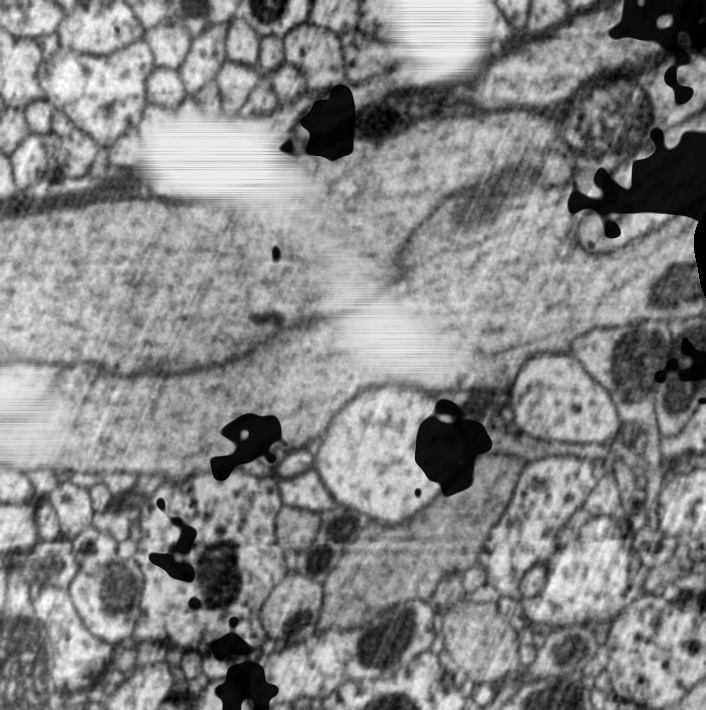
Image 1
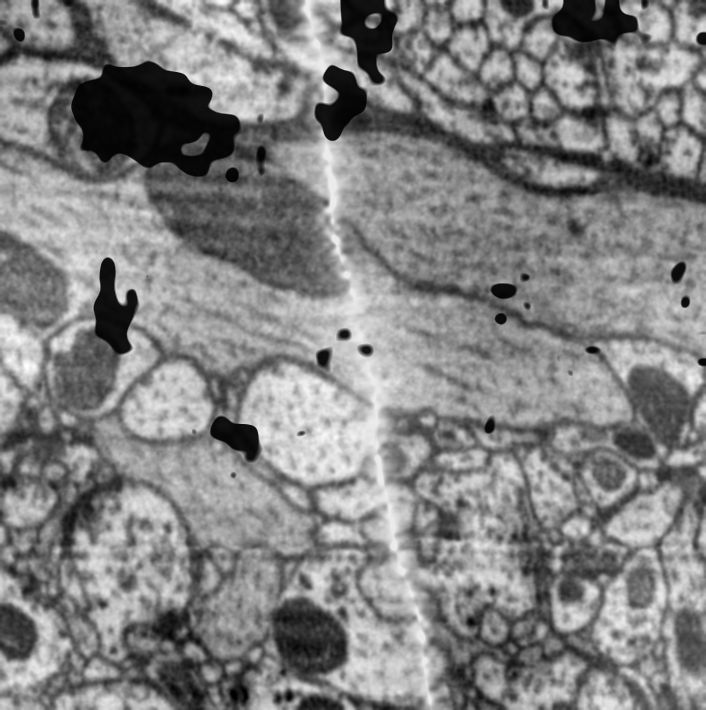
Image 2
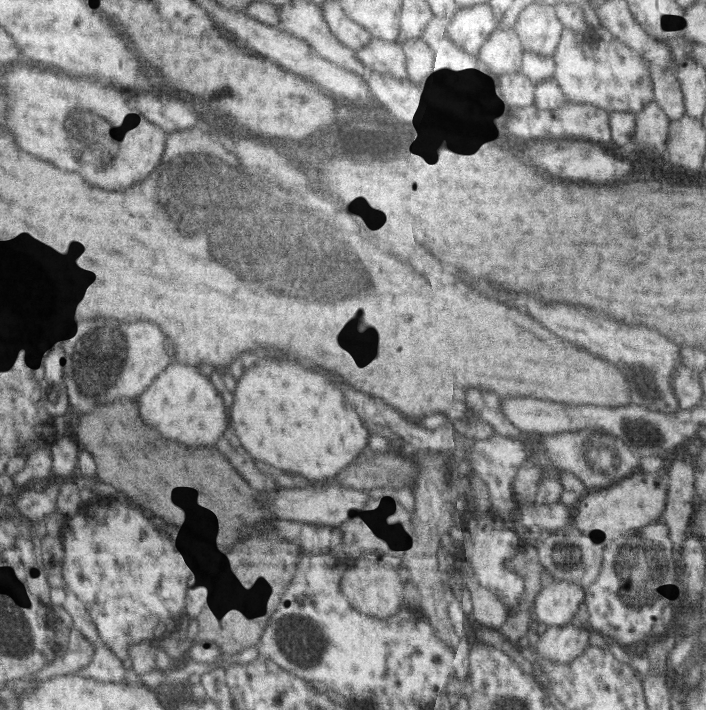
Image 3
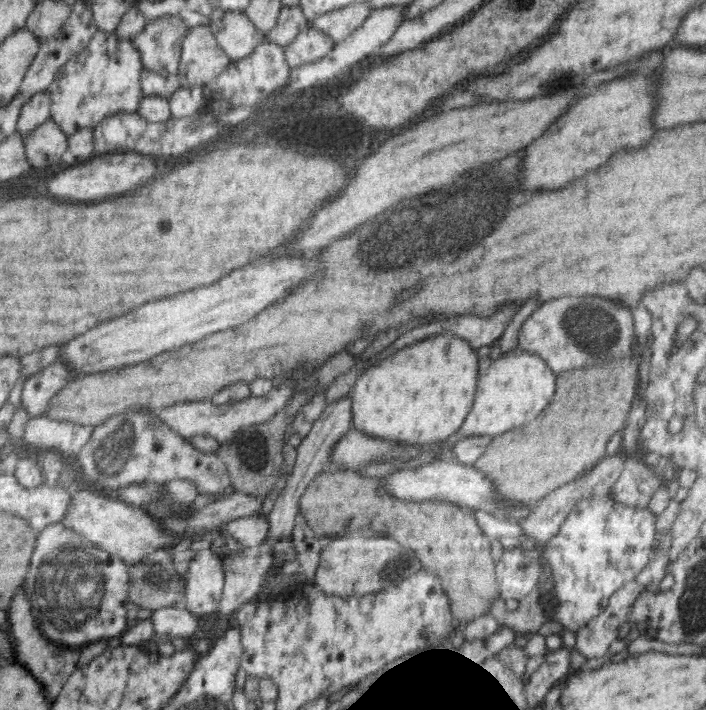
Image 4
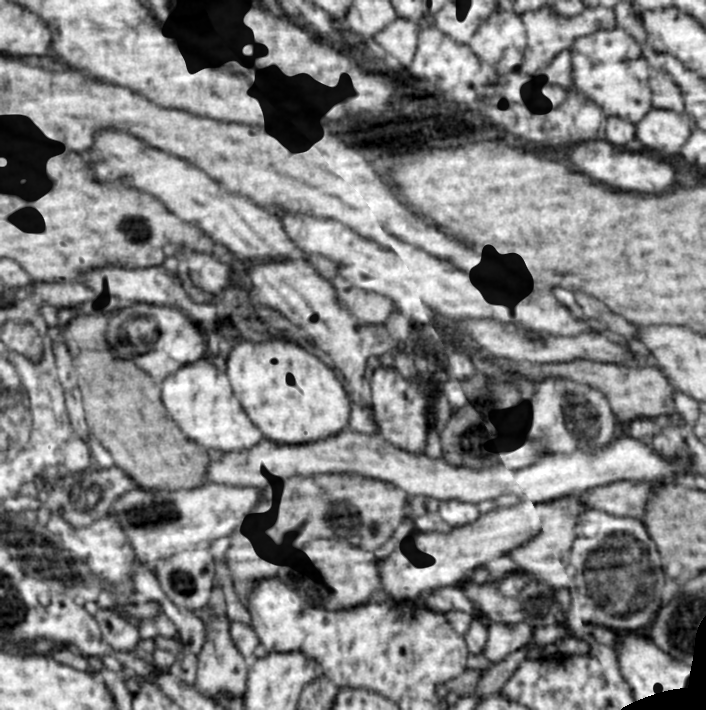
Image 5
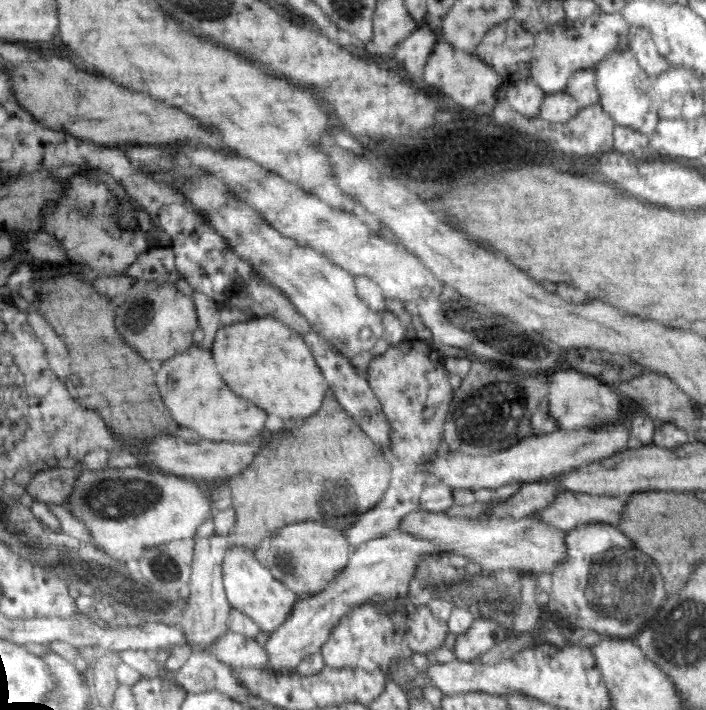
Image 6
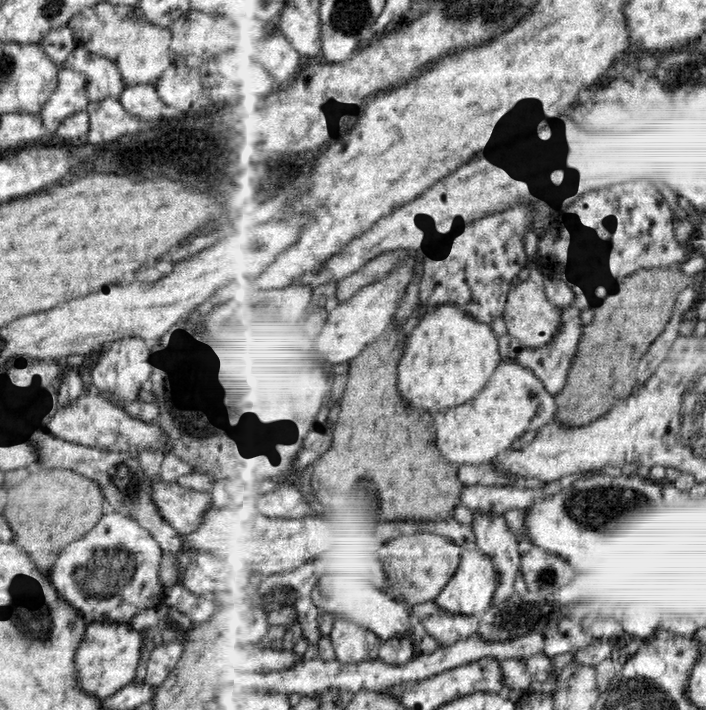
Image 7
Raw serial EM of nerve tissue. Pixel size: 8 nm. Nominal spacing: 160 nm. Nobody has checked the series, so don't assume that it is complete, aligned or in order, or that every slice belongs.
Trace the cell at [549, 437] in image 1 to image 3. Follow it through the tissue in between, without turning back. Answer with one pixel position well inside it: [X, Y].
[185, 407]

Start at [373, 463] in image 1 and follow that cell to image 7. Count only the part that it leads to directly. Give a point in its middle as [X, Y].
[449, 357]

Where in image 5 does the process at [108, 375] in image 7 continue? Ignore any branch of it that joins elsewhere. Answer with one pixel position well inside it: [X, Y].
[566, 418]

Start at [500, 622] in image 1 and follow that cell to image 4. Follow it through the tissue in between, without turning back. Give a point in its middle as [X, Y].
[446, 539]

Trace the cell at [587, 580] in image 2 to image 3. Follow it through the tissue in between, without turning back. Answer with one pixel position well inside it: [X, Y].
[554, 606]

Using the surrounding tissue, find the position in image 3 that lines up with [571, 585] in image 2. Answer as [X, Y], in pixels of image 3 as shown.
[572, 577]

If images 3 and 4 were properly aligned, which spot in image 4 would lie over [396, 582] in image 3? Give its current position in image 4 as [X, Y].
[309, 567]

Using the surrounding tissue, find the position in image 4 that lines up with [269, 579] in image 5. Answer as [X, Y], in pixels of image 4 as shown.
[443, 567]

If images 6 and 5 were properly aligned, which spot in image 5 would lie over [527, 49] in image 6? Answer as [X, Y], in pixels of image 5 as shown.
[520, 37]

